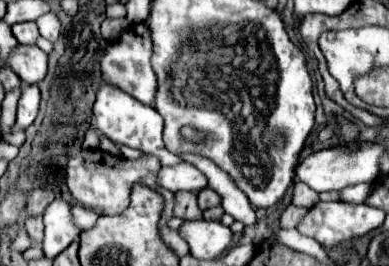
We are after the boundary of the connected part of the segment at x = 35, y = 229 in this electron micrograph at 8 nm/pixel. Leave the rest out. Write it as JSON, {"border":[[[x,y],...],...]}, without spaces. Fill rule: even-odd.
{"border":[[[41,217],[25,219],[25,231],[29,233],[29,237],[33,239],[35,245],[41,245],[41,241],[43,241],[43,221],[41,221]]]}

